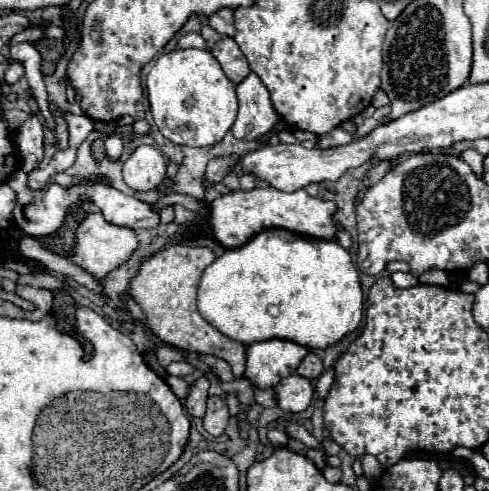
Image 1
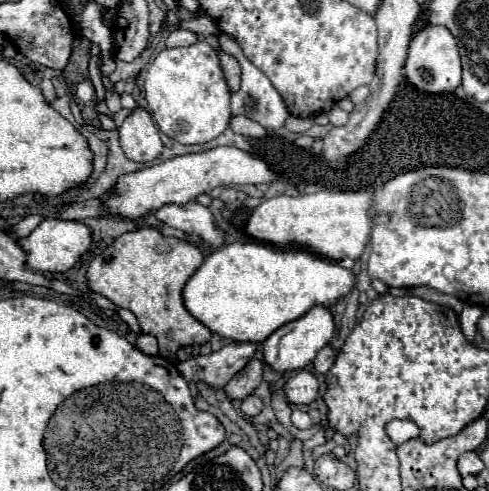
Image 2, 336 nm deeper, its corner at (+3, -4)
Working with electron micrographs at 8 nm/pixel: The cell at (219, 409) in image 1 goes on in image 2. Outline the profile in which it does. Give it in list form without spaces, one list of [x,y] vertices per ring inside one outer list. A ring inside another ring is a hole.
[[[251,359],[245,369],[241,369],[227,385],[225,391],[231,399],[245,399],[247,395],[251,395],[257,385],[263,379],[263,361],[259,359]]]

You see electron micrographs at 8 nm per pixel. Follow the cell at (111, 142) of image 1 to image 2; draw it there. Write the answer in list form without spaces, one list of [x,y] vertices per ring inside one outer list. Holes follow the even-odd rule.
[[[47,219],[41,221],[27,237],[17,239],[17,245],[27,255],[27,267],[47,271],[47,273],[63,273],[75,265],[75,261],[89,249],[91,231],[83,223],[65,221],[65,219]]]

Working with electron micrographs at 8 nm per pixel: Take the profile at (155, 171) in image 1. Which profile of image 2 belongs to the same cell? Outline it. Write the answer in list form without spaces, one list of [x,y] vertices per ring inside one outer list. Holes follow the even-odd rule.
[[[135,107],[119,127],[119,139],[125,155],[133,161],[153,161],[163,151],[159,129],[147,109]]]

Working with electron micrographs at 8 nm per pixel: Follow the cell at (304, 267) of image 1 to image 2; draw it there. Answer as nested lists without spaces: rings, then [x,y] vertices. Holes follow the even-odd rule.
[[[247,241],[223,245],[205,257],[201,267],[189,277],[183,287],[183,303],[187,311],[213,333],[219,333],[221,337],[233,341],[263,343],[273,331],[289,321],[299,319],[313,305],[335,305],[337,299],[355,287],[355,283],[357,277],[351,269],[343,269],[335,261],[327,261],[305,249],[279,249],[277,245]]]

